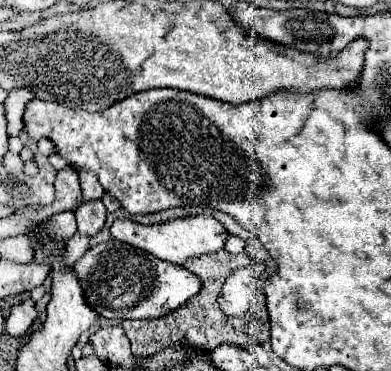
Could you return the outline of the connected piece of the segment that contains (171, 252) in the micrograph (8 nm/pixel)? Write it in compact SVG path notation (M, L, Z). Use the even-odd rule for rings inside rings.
M208 214L176 218L176 220L170 220L170 222L162 222L162 224L138 224L138 222L132 222L128 218L114 220L110 234L112 234L112 238L116 238L120 242L132 244L134 248L150 252L152 256L156 256L164 262L170 262L170 264L184 264L184 260L188 260L192 256L218 252L220 248L224 248L224 242L226 242L226 236L228 236L224 226Z

